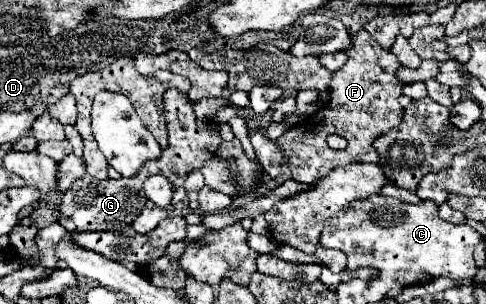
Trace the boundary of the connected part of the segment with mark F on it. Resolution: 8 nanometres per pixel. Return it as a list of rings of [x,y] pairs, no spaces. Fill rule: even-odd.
[[[365,29],[353,35],[353,47],[347,51],[347,63],[331,75],[331,99],[327,107],[315,111],[309,115],[309,119],[301,121],[295,129],[277,139],[277,145],[289,157],[289,169],[295,181],[315,183],[331,169],[349,163],[379,163],[379,155],[373,149],[375,137],[397,127],[403,119],[403,107],[397,101],[403,85],[395,77],[399,67],[401,65],[397,57],[391,51],[379,47]],[[331,133],[347,139],[345,151],[335,151],[327,145],[327,135]]]

